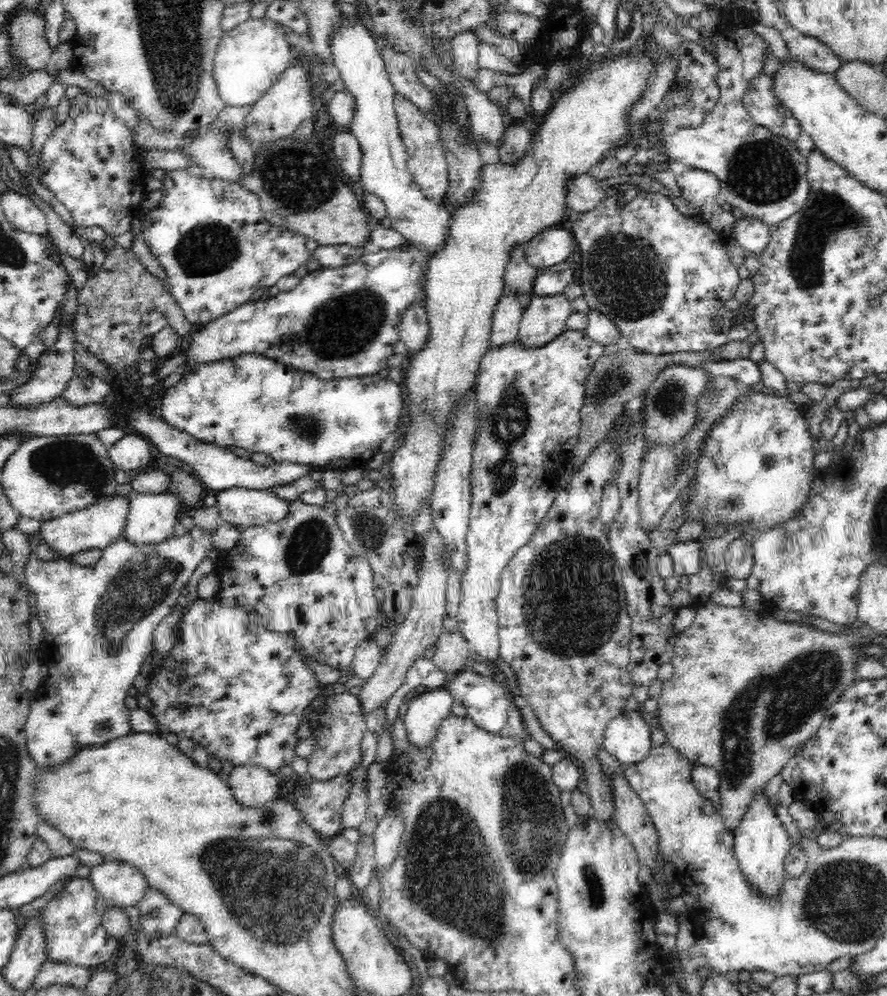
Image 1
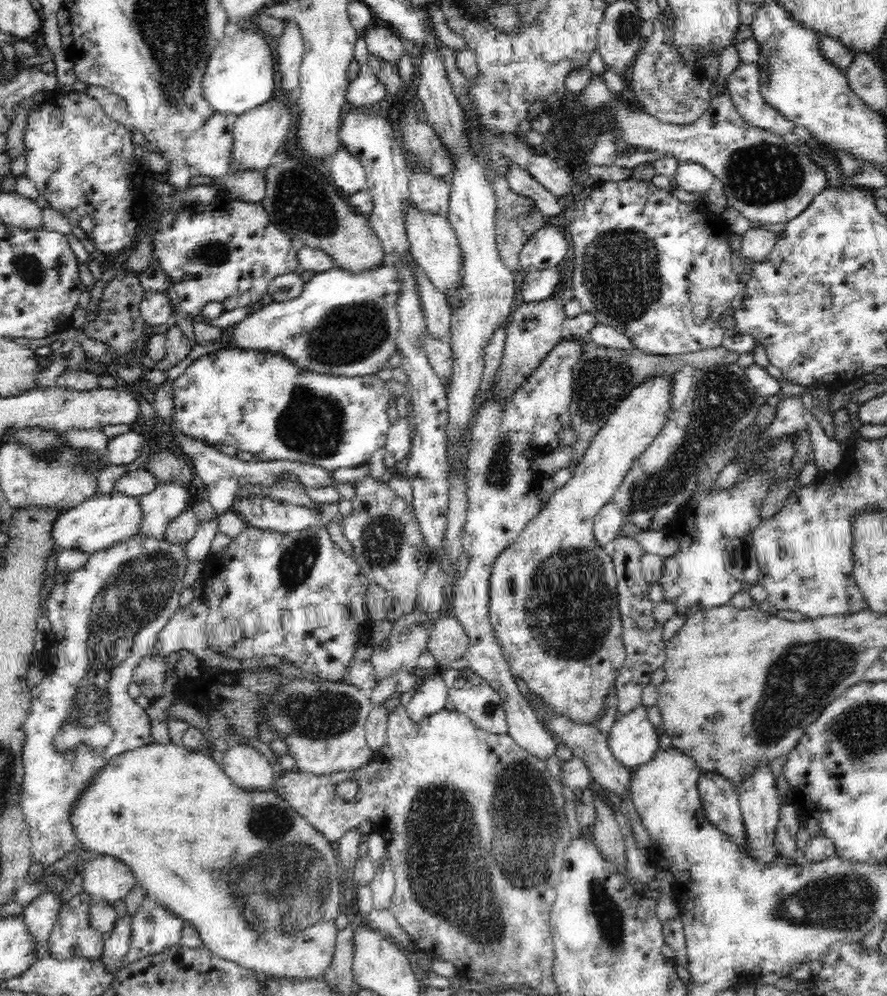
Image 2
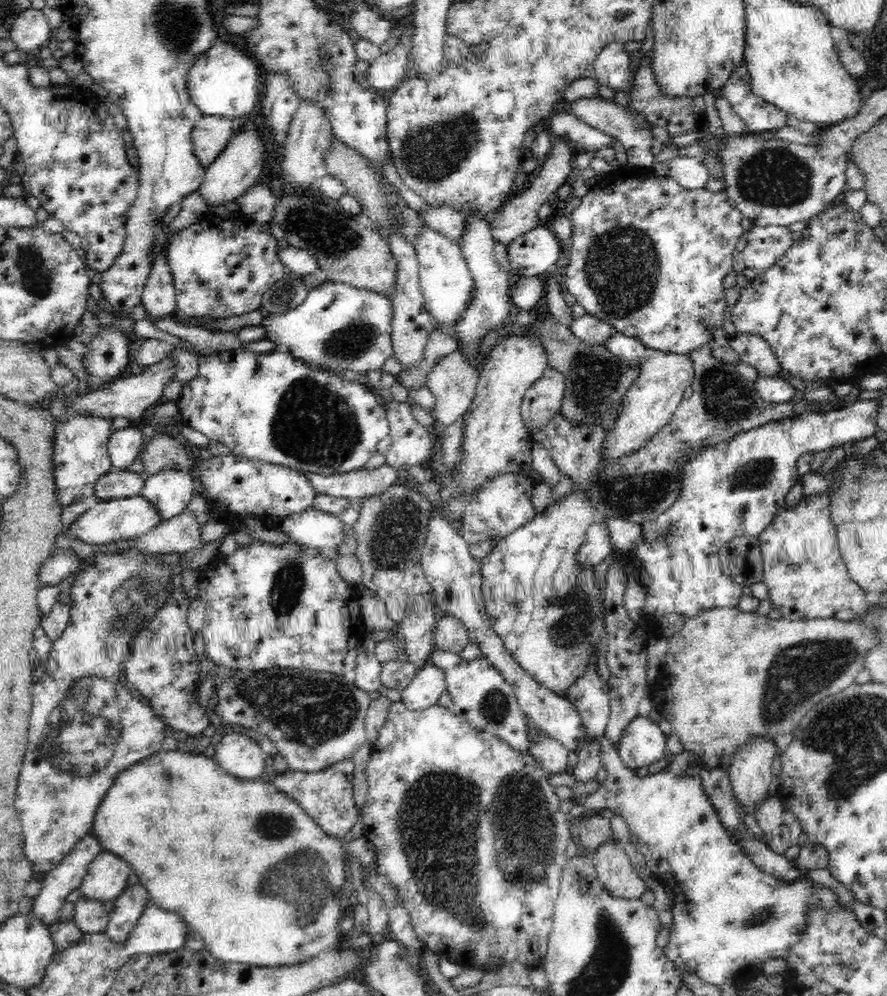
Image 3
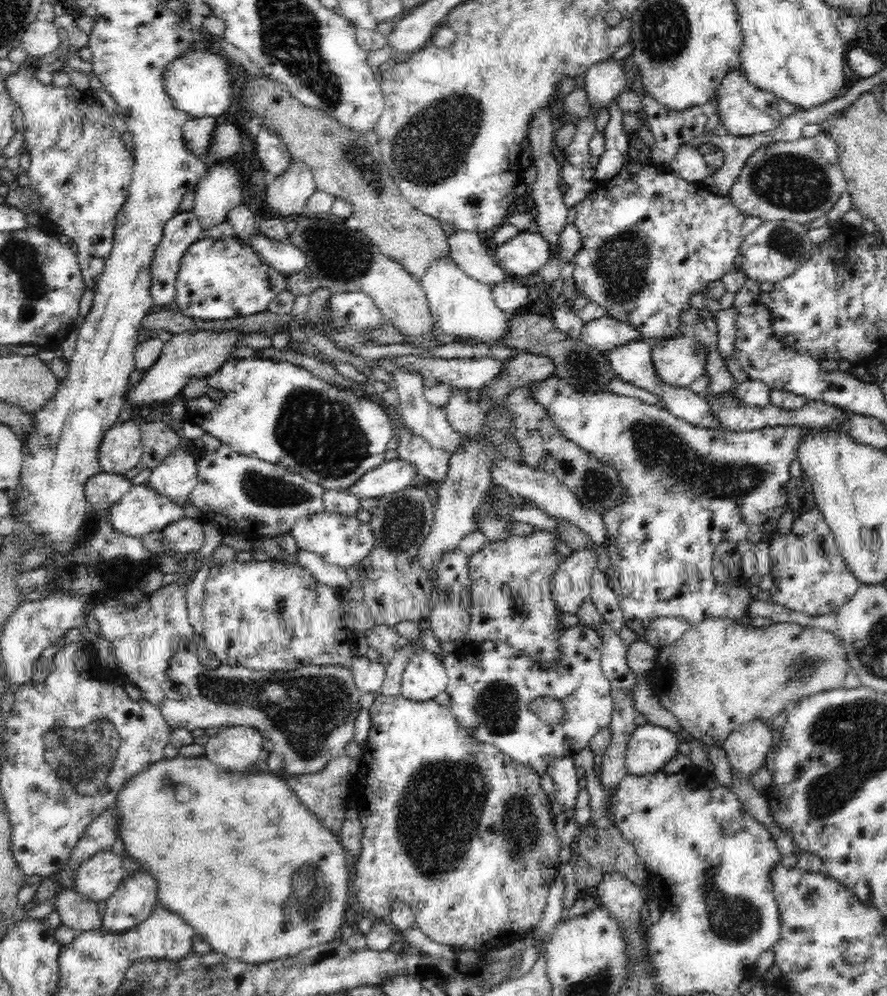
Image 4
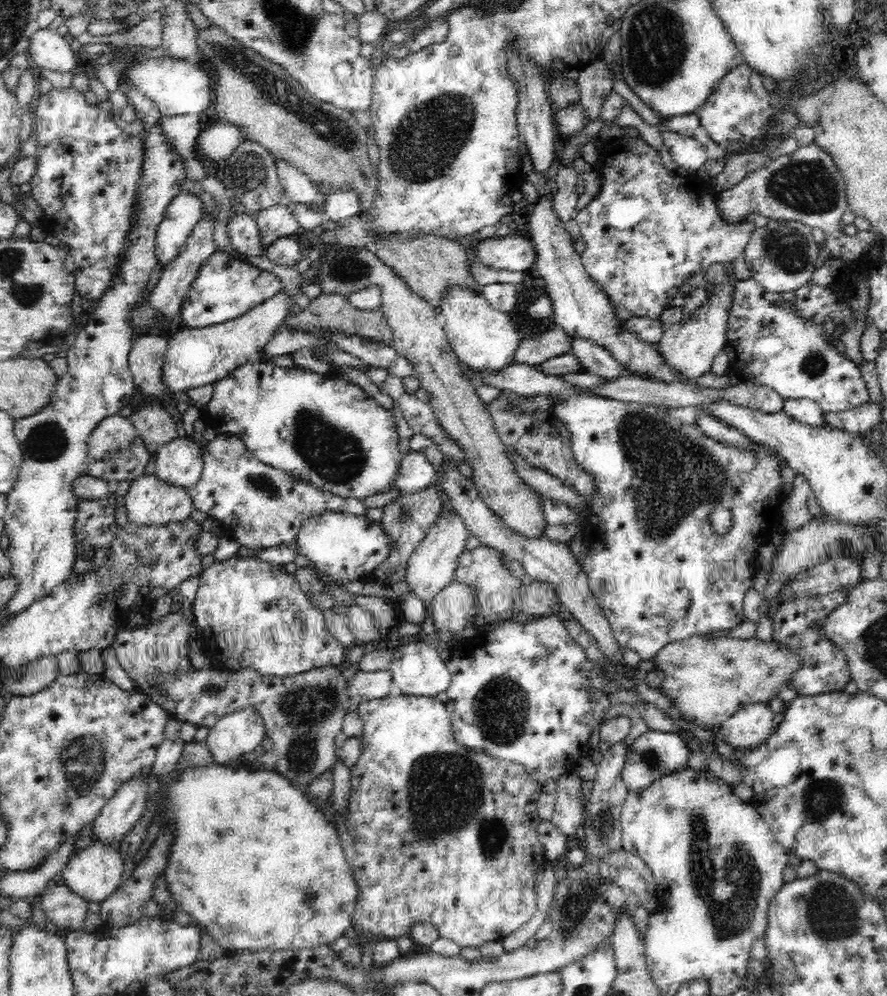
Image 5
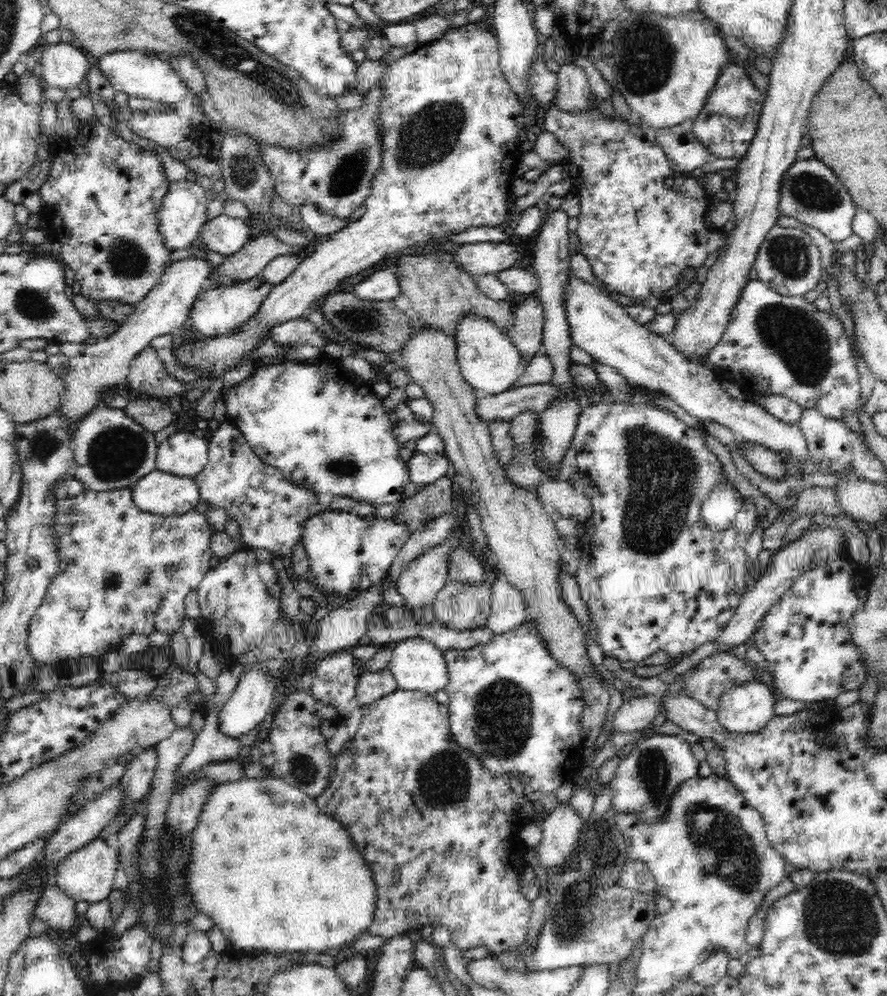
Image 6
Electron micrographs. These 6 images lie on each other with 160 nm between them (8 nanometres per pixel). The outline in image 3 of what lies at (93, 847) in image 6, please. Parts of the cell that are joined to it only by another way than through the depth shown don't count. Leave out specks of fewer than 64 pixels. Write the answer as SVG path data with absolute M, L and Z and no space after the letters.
M102 851L89 864L80 883L81 896L99 901L116 900L128 886L130 865L118 855Z

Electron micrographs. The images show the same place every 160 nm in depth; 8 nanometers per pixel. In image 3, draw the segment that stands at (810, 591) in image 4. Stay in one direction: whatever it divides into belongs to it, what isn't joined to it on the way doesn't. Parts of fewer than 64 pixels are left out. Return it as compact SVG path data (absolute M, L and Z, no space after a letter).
M827 492L801 499L796 508L784 506L772 524L757 538L762 544L767 596L772 608L778 608L788 620L835 618L841 621L866 614L865 591L850 579L839 550L835 525L830 519Z

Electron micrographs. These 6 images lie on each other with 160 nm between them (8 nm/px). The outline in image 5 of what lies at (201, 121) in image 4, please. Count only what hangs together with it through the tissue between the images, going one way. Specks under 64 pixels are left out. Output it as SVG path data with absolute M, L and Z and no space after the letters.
M200 115L168 116L160 118L160 129L168 143L179 155L188 155L196 150L200 131Z

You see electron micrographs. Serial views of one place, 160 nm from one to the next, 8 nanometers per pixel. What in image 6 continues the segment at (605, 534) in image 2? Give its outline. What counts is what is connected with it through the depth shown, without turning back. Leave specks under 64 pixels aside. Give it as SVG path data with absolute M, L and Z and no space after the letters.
M504 578L494 579L491 594L491 613L484 627L493 633L502 634L526 621L526 608L522 597Z

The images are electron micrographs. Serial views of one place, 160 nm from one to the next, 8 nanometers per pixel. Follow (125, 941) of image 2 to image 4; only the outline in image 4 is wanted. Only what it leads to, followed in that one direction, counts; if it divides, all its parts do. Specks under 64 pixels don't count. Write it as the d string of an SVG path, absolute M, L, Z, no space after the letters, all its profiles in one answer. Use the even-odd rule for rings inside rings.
M177 757L156 761L150 768L136 774L126 782L124 790L116 797L113 804L115 814L119 816L119 829L117 848L124 849L124 856L134 858L140 864L139 871L126 874L120 886L106 900L103 928L116 935L134 928L154 910L157 904L166 910L181 916L200 937L211 946L211 950L222 954L225 958L241 959L242 962L258 964L276 958L288 958L300 954L302 950L320 946L339 938L340 928L346 914L346 901L348 900L348 862L345 861L344 848L339 841L339 835L328 830L299 800L297 795L288 787L288 784L275 773L248 774L242 772L226 771L216 766L208 757ZM178 794L190 794L180 802ZM123 846L123 847L121 847ZM220 878L236 878L236 880L220 880Z

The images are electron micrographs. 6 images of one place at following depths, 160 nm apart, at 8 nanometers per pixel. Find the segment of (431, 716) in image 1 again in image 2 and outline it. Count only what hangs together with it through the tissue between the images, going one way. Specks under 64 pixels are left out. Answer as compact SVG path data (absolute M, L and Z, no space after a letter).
M435 669L416 684L414 694L406 706L410 720L422 722L430 714L444 710L447 697L448 687L445 685L440 669Z

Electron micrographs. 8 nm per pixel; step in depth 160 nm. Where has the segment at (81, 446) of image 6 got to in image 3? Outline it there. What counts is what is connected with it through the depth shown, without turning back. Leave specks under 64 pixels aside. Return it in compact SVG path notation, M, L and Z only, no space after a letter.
M137 427L114 430L107 442L107 453L114 468L126 470L142 450L142 432Z

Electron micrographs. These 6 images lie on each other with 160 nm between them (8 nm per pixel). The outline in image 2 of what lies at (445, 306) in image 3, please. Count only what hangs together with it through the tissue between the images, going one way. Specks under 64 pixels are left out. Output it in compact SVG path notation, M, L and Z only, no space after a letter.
M414 202L409 204L408 213L405 214L405 227L410 252L422 272L426 275L430 284L444 298L453 292L453 288L462 281L463 256L455 230L452 228L446 215L434 214L428 211L421 211Z

